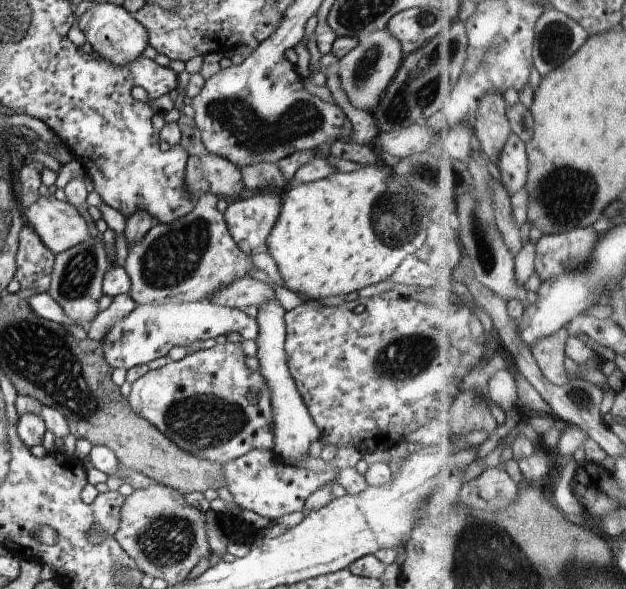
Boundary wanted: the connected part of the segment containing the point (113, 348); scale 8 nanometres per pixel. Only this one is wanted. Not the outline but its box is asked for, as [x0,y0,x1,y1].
[102,301,259,370]

